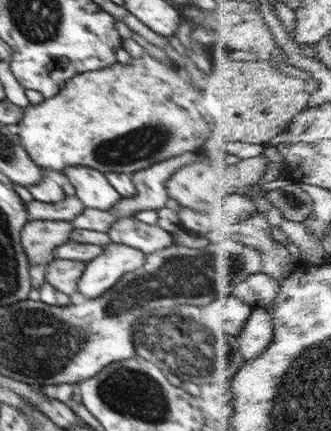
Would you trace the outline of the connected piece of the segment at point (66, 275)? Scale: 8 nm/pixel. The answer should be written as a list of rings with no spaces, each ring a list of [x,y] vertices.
[[[53,259],[47,265],[46,279],[52,287],[68,296],[77,295],[78,282],[85,271],[87,263],[68,259]]]

